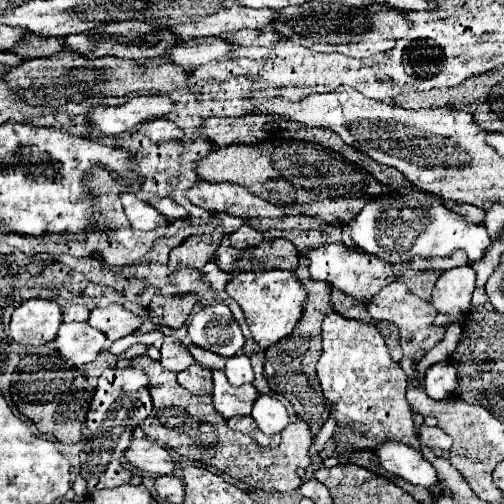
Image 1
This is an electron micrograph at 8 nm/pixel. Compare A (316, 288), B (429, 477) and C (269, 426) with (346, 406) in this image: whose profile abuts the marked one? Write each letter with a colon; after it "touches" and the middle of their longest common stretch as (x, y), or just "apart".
A: touches (317, 363)
B: touches (397, 440)
C: apart

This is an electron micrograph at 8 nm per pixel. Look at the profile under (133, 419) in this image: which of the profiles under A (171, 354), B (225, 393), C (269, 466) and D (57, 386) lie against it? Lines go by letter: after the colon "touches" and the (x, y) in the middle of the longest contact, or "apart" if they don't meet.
A: apart
B: apart
C: touches (148, 391)
D: touches (86, 414)

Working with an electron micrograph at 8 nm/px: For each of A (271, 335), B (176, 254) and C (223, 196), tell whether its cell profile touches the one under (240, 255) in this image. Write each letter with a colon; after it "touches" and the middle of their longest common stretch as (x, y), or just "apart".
A: touches (264, 270)
B: touches (217, 249)
C: apart

